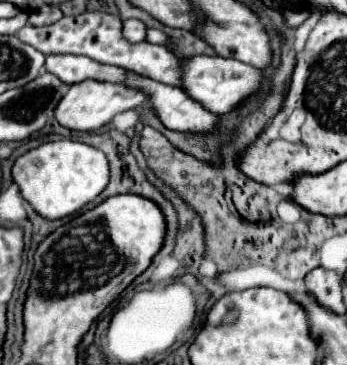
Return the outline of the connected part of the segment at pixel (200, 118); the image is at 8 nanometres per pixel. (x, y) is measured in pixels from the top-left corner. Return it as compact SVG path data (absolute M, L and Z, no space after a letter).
M140 77L140 81L144 81L148 89L152 89L150 103L168 129L194 135L216 133L220 115L204 109L200 103L190 99L186 91L148 81L148 77Z

